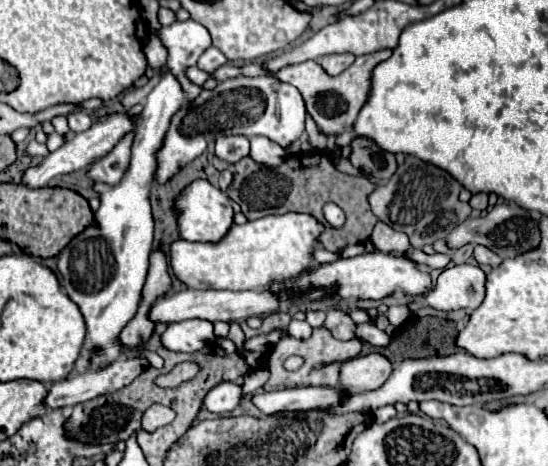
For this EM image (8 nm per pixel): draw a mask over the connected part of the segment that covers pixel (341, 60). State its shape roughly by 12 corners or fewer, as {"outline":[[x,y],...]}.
{"outline":[[353,54],[321,56],[319,64],[329,76],[339,76],[355,60]]}

